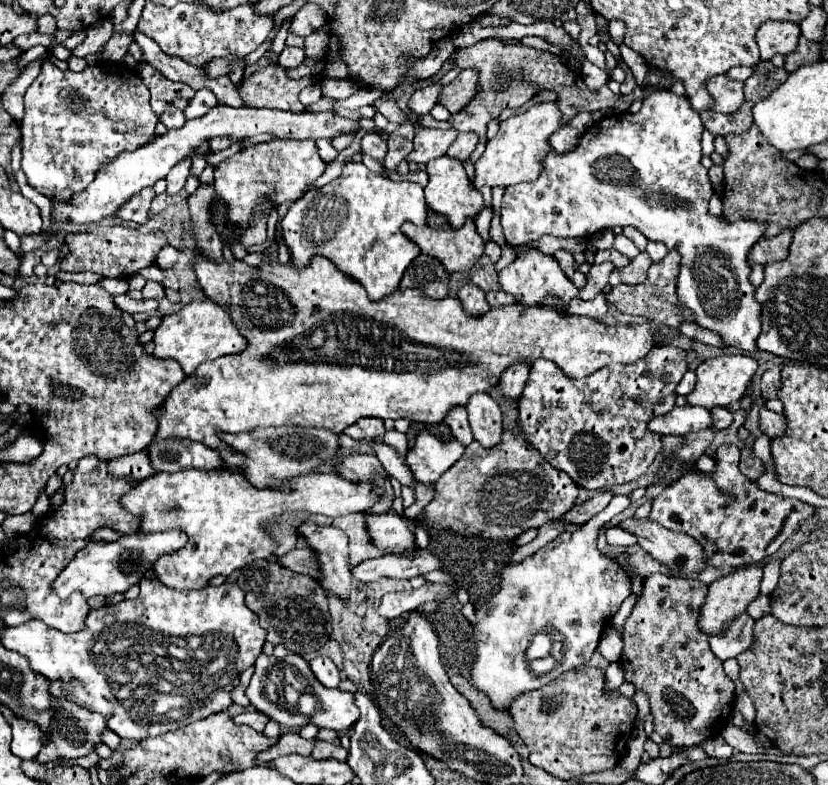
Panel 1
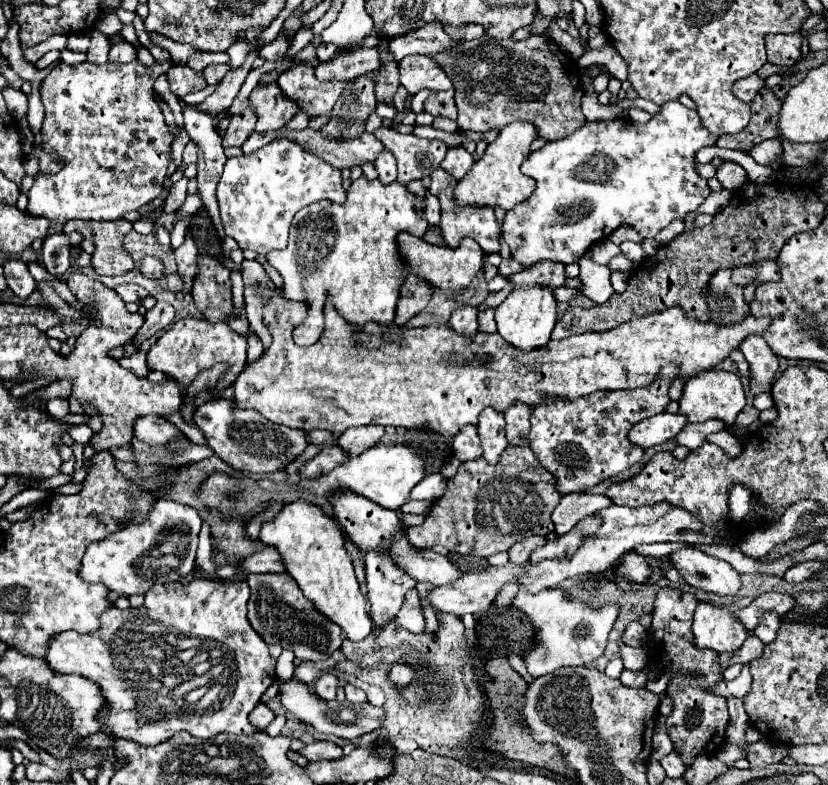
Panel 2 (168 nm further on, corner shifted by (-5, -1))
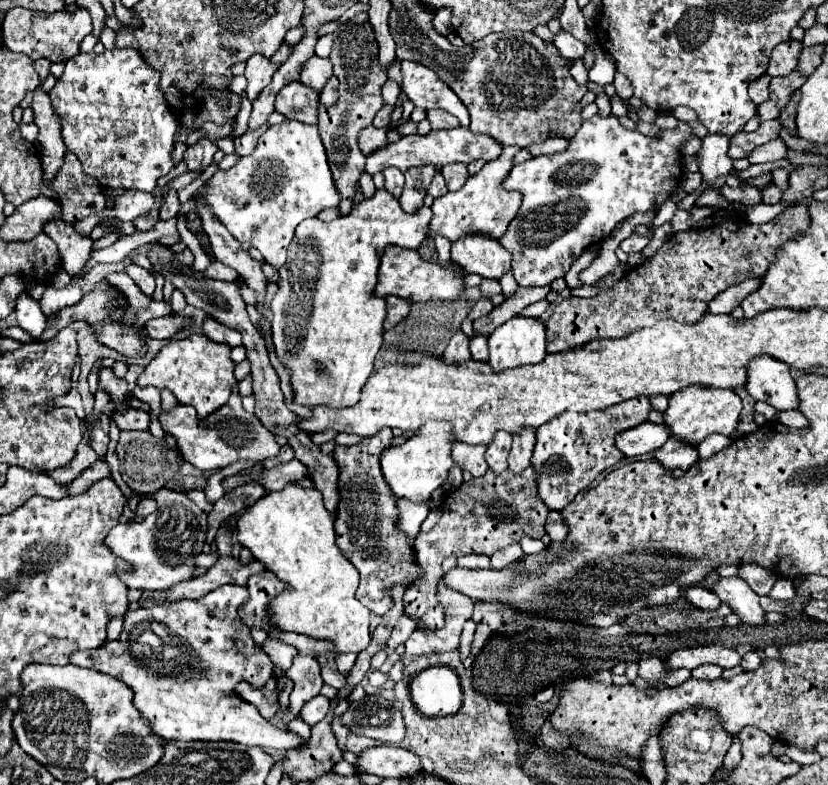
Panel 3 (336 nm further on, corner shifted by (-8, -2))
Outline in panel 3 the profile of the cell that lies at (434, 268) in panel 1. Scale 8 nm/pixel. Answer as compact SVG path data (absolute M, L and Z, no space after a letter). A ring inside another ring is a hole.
M396 295L386 297L386 303L388 303L388 315L386 315L384 327L394 329L410 313L412 303L408 299L402 299L402 297L396 297Z

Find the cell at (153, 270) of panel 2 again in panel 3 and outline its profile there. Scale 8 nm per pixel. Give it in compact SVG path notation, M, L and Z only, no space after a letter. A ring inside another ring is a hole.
M128 265L124 271L126 271L128 277L134 279L134 283L142 289L142 293L146 293L148 297L154 293L156 283L154 283L154 277L152 277L150 271L146 271L146 269L140 267L140 265Z

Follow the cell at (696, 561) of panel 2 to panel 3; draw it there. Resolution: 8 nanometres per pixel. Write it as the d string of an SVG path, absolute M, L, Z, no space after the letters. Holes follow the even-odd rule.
M718 577L710 589L720 597L722 603L730 605L732 611L746 625L764 625L764 611L758 603L758 595L740 577Z

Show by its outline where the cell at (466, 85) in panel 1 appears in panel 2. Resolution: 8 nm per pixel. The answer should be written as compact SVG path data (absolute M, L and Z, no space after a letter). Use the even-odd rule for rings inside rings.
M453 90L429 94L429 98L423 104L423 110L429 112L431 116L435 116L435 118L443 116L443 118L457 120L457 106L455 106L455 100L453 100Z

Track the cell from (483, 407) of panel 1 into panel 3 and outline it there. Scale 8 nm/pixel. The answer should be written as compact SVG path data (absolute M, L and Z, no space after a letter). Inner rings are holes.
M498 431L494 441L488 445L486 461L494 473L502 473L508 467L506 457L510 453L510 445L512 445L512 435L506 435L506 431Z

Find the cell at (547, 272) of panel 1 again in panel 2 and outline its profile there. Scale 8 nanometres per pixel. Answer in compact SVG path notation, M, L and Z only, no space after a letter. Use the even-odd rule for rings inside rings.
M533 286L529 290L513 290L503 300L503 304L497 306L495 322L497 322L497 332L503 336L503 340L521 352L529 352L545 346L557 322L557 302L553 298L553 290L541 286Z

